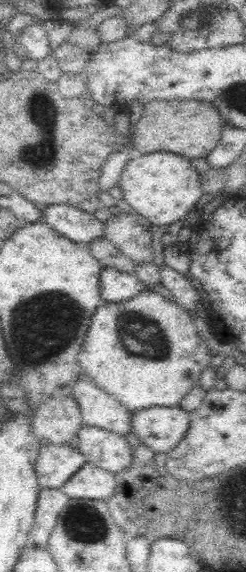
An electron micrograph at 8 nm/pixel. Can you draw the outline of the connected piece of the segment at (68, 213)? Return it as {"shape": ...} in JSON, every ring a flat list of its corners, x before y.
{"shape":[[68,204,41,207,41,211,44,222,73,242,89,244,104,236,104,223,97,220,94,213]]}

